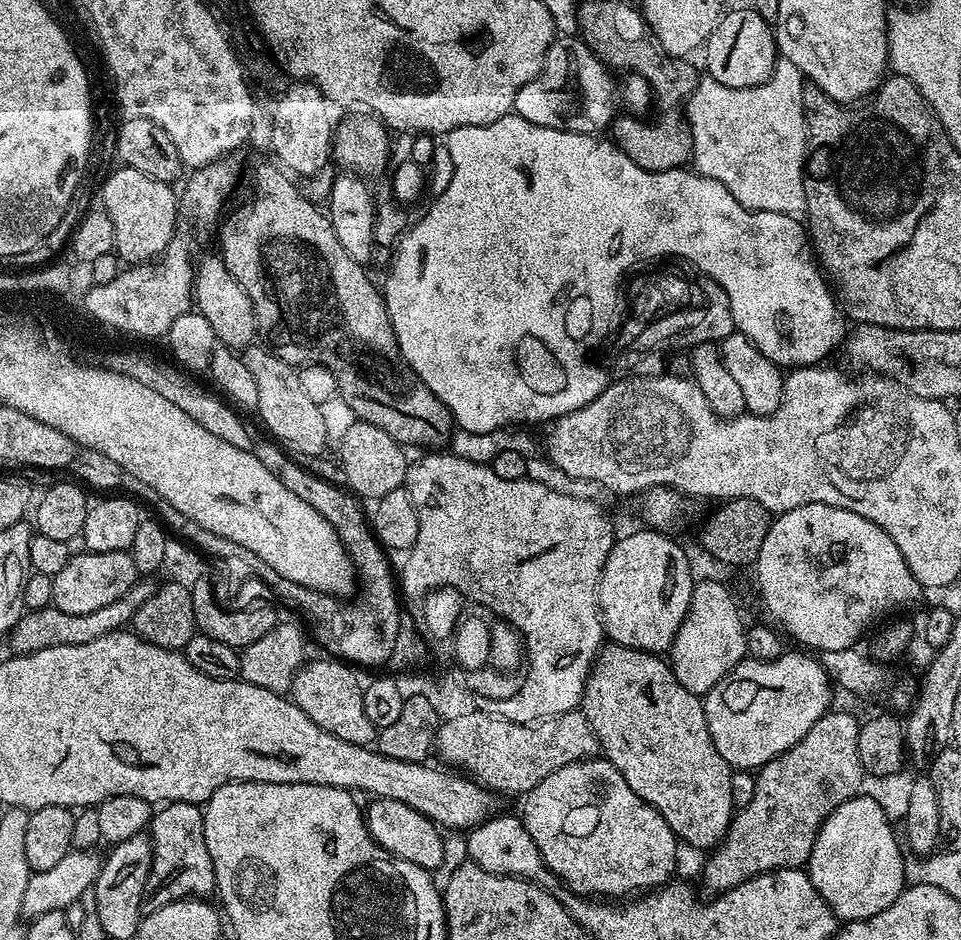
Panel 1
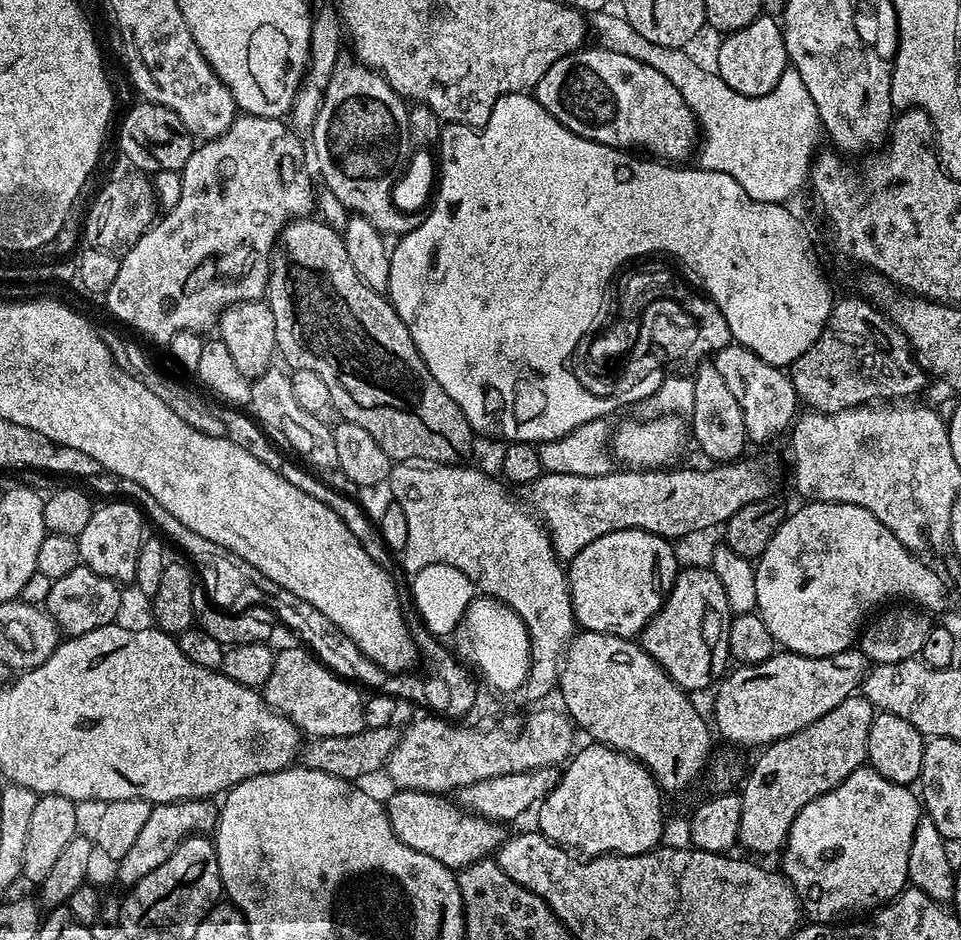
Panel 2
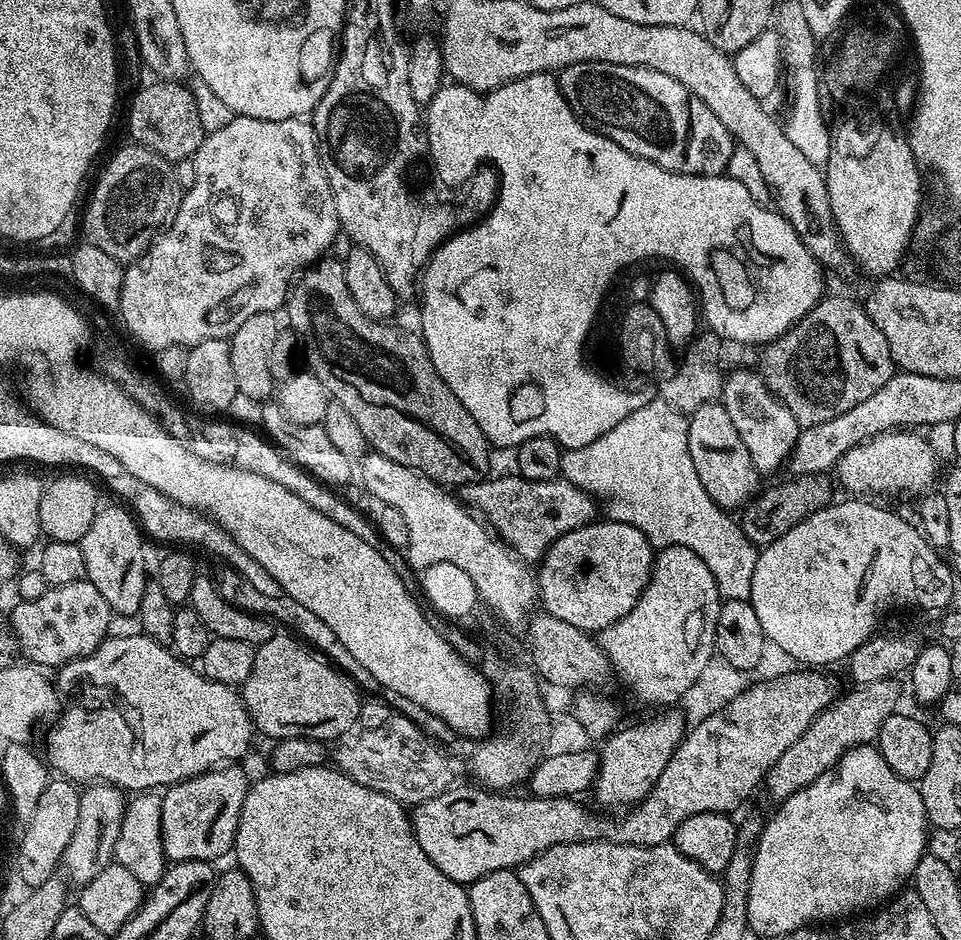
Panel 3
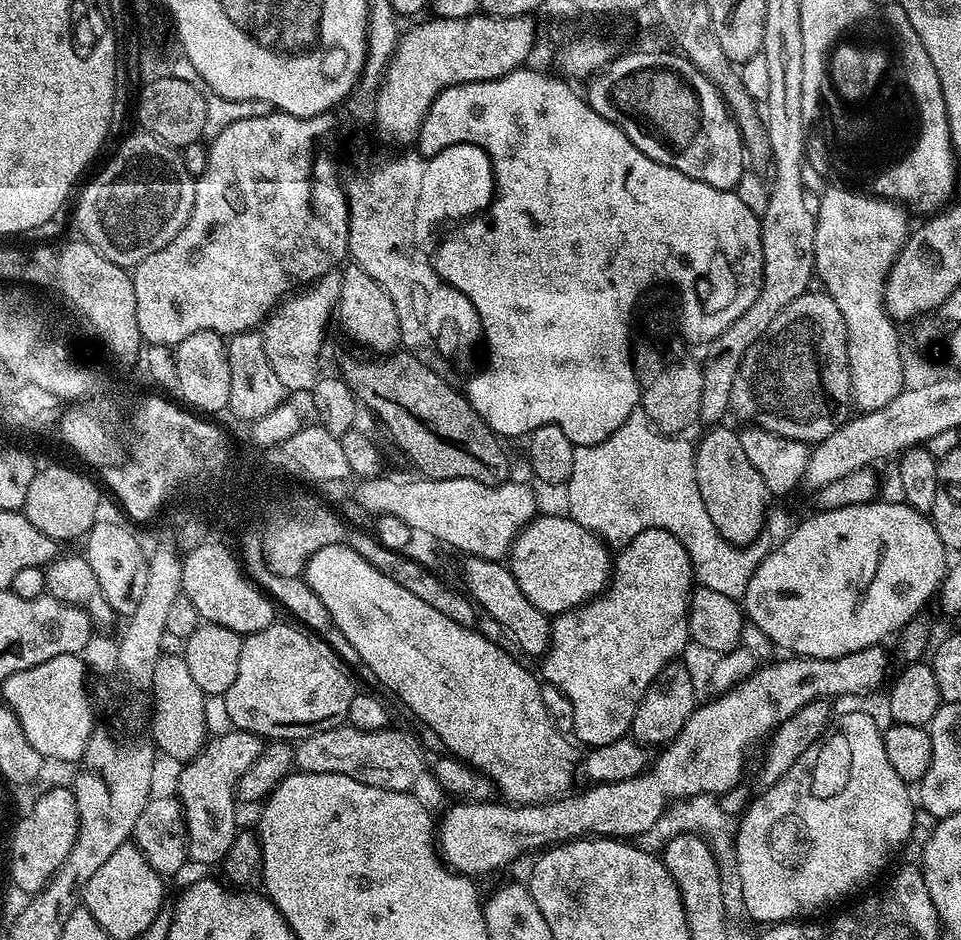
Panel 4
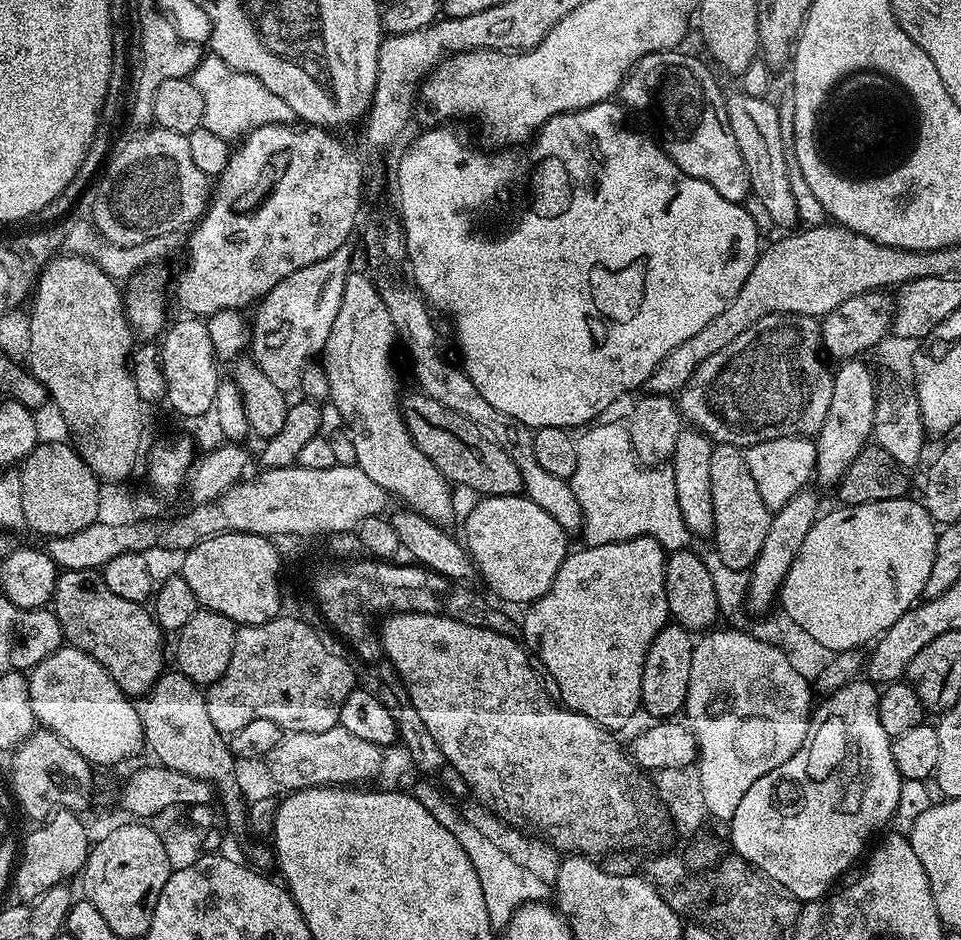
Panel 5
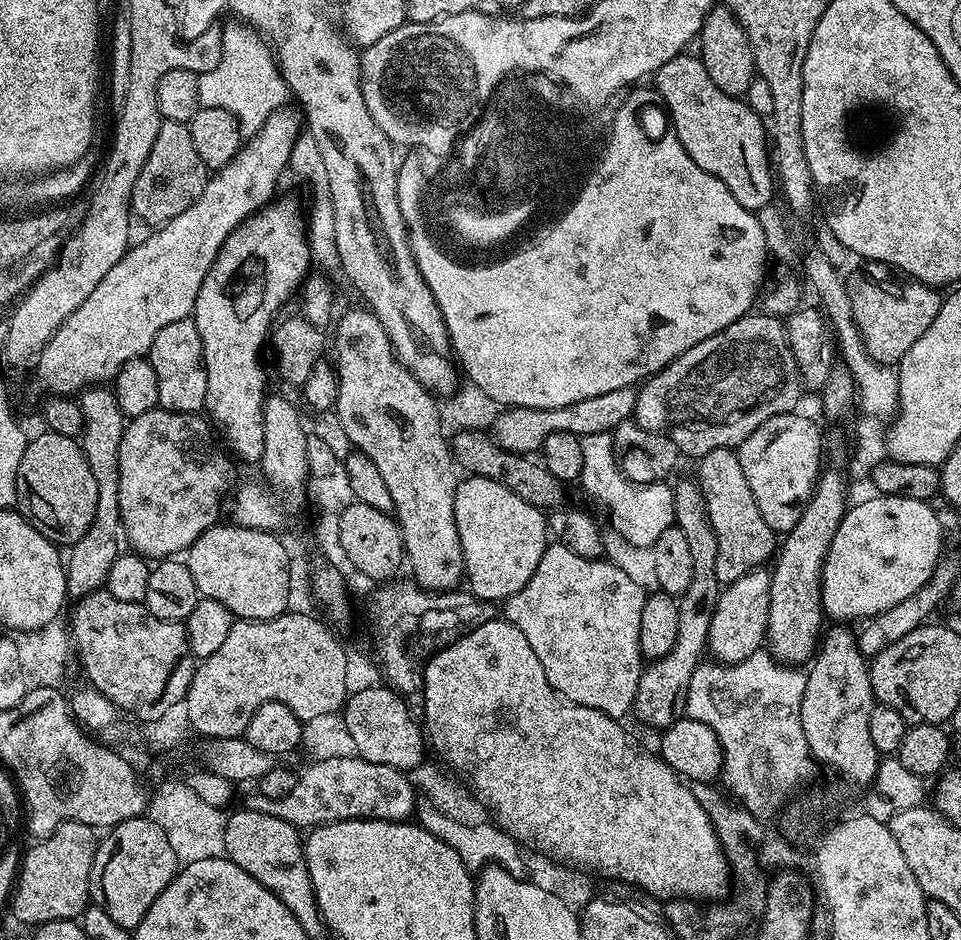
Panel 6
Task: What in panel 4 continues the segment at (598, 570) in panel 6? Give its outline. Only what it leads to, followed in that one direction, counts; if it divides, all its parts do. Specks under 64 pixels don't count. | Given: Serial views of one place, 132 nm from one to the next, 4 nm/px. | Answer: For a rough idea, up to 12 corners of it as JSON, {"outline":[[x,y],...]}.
{"outline":[[686,546],[615,553],[596,599],[552,620],[543,679],[575,739],[629,735],[690,641]]}

